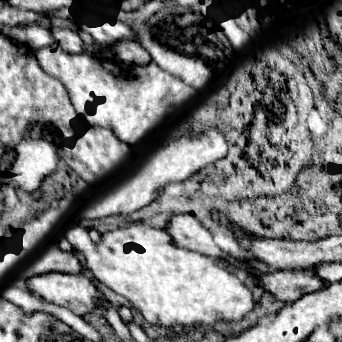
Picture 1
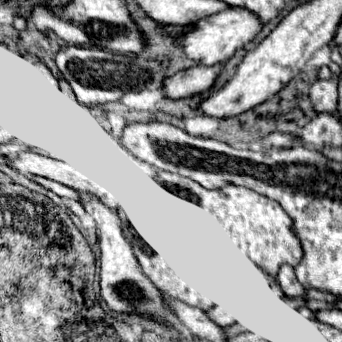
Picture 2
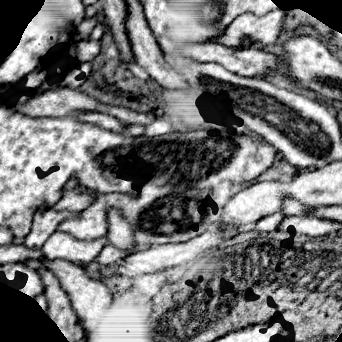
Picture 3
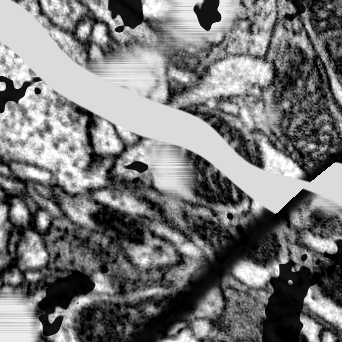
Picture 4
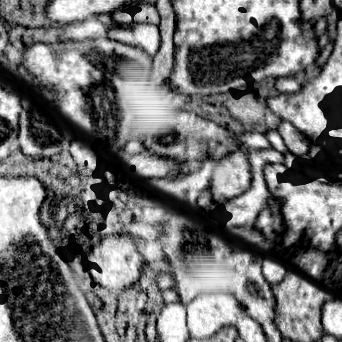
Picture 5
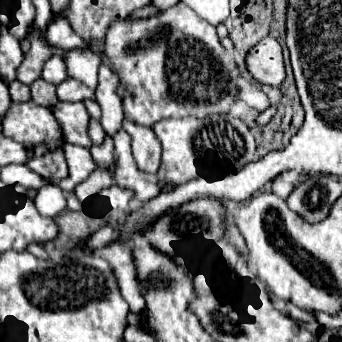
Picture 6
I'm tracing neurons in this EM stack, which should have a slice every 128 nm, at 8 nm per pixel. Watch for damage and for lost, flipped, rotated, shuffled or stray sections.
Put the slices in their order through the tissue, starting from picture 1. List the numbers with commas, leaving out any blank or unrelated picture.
1, 2, 3, 4, 5, 6

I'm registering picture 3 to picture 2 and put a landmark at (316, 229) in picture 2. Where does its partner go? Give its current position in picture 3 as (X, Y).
(16, 180)

